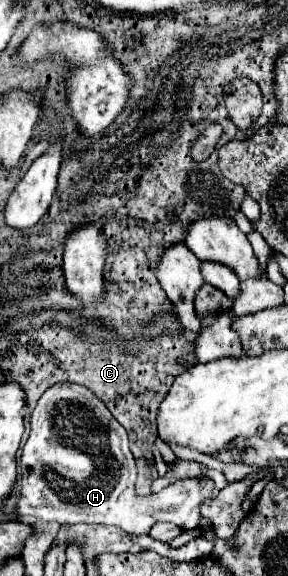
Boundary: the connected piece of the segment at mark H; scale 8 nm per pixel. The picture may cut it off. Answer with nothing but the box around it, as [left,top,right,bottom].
[17,383,215,535]

